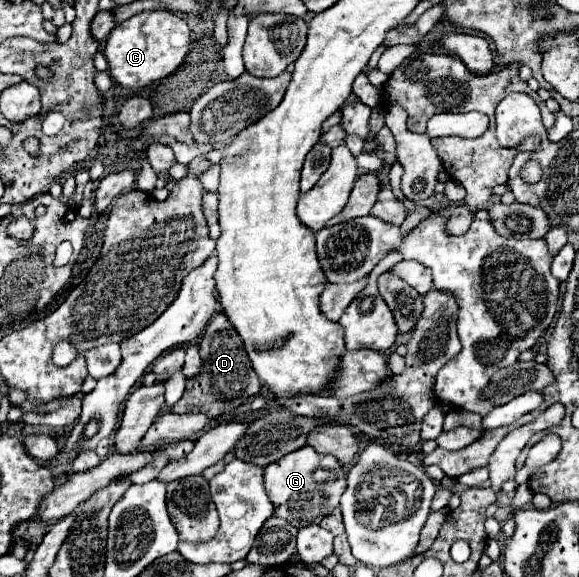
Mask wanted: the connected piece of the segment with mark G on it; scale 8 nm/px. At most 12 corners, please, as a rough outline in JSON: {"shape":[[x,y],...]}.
{"shape":[[299,448],[263,470],[273,516],[295,528],[339,506],[337,458]]}

